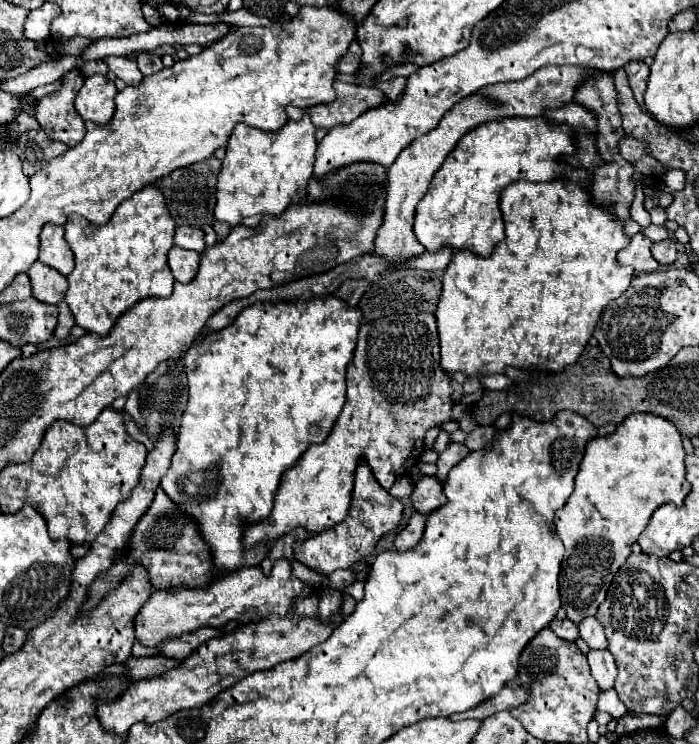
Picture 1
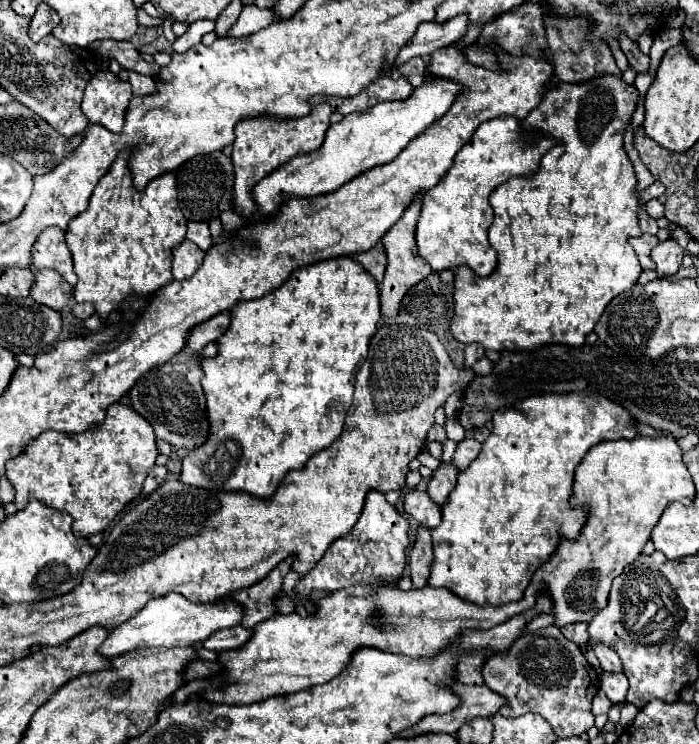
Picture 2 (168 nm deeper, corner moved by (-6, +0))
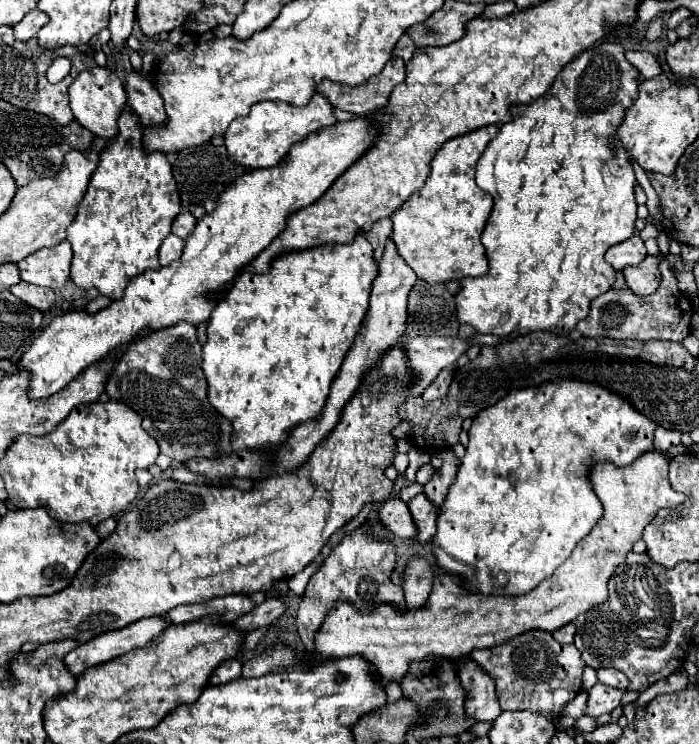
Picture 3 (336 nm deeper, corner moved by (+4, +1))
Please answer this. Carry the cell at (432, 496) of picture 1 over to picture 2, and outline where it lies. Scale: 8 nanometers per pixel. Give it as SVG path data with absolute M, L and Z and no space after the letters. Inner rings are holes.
M412 490L404 496L404 512L412 516L420 526L426 526L430 530L436 528L438 522L442 520L440 506L430 500L428 492L420 492L420 490Z

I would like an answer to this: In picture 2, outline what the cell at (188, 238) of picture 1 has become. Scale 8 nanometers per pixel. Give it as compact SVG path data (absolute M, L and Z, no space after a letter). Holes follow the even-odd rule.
M188 222L188 232L186 232L186 240L194 242L196 246L200 246L202 250L208 250L212 246L212 236L208 230L206 222Z

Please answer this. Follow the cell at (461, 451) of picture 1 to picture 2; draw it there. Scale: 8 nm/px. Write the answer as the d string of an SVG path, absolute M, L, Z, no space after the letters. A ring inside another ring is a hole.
M442 464L434 472L434 476L428 482L428 490L426 490L434 504L440 504L440 506L446 504L452 488L456 486L456 474L458 474L458 470L452 464Z

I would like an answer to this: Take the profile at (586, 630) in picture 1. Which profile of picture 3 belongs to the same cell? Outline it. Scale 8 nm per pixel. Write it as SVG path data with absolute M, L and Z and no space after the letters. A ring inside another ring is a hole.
M600 667L596 673L598 673L600 683L626 691L626 687L628 687L628 677L626 677L624 673L620 673L618 669L614 669L614 667Z

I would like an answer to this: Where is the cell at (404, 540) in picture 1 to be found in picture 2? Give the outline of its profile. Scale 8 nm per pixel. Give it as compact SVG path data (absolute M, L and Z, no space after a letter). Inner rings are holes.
M420 528L416 536L416 544L410 552L410 578L412 588L424 588L428 584L430 566L432 566L432 538L428 528Z

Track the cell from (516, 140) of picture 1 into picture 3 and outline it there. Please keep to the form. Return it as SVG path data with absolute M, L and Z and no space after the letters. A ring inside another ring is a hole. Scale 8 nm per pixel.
M486 125L446 141L432 161L432 173L426 185L392 215L392 241L396 243L400 257L428 283L480 277L488 271L480 235L492 211L492 197L476 185L474 173L480 155L496 133L498 125Z

